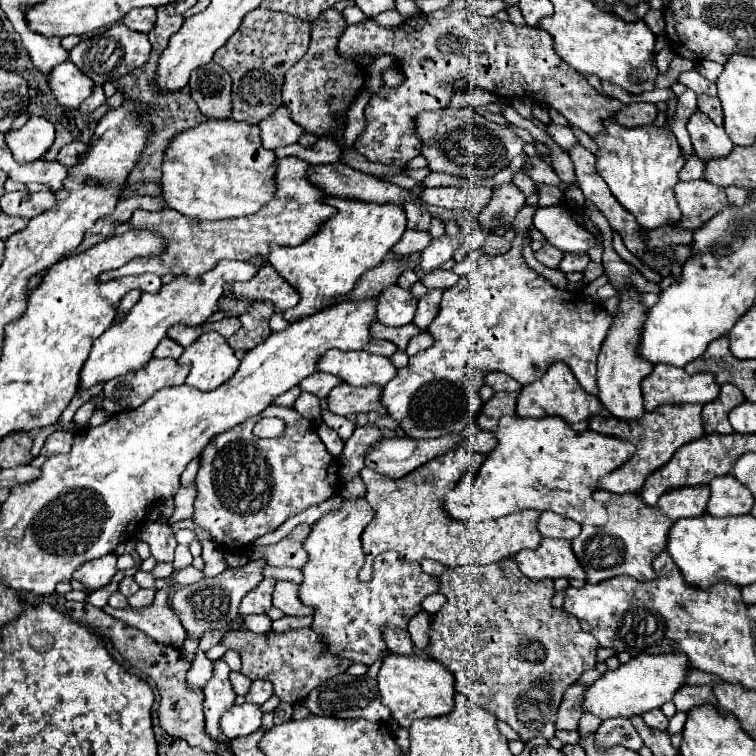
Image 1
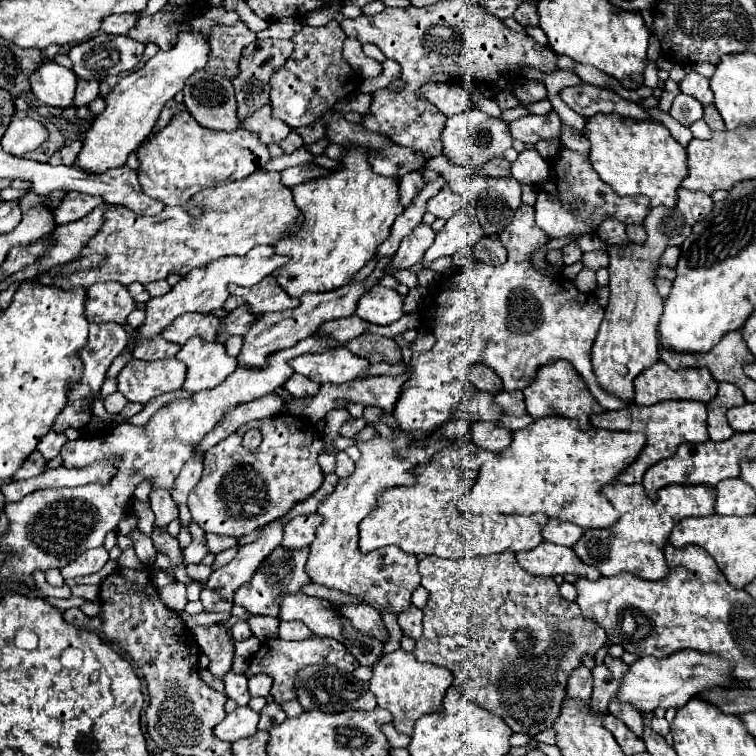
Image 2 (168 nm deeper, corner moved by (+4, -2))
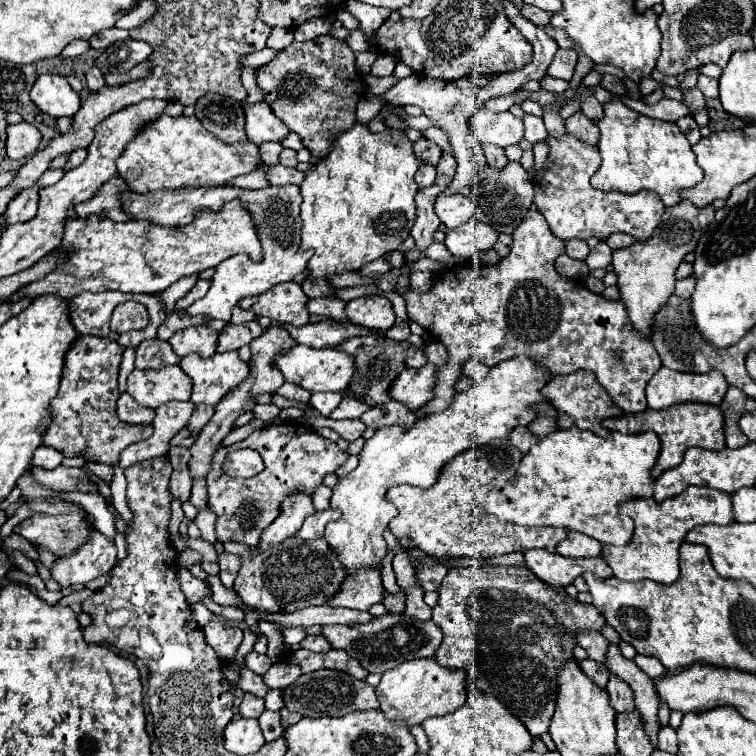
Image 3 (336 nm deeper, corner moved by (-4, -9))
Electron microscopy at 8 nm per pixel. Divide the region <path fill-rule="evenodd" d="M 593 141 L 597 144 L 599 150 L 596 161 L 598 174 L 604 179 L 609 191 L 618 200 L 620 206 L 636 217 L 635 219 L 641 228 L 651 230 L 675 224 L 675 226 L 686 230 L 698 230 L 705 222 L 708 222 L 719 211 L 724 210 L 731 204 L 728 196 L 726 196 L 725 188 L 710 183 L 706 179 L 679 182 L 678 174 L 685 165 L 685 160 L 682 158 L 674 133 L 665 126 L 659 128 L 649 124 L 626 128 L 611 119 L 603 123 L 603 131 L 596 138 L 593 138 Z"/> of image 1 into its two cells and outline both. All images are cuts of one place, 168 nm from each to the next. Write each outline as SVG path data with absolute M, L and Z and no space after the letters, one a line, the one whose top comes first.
M611 119L603 123L603 131L593 141L599 150L598 174L620 206L636 217L641 228L651 230L679 222L681 211L675 199L675 185L685 160L670 129L653 124L626 128Z
M703 178L678 182L675 185L675 199L681 211L681 219L675 226L686 230L698 230L731 204L724 187Z

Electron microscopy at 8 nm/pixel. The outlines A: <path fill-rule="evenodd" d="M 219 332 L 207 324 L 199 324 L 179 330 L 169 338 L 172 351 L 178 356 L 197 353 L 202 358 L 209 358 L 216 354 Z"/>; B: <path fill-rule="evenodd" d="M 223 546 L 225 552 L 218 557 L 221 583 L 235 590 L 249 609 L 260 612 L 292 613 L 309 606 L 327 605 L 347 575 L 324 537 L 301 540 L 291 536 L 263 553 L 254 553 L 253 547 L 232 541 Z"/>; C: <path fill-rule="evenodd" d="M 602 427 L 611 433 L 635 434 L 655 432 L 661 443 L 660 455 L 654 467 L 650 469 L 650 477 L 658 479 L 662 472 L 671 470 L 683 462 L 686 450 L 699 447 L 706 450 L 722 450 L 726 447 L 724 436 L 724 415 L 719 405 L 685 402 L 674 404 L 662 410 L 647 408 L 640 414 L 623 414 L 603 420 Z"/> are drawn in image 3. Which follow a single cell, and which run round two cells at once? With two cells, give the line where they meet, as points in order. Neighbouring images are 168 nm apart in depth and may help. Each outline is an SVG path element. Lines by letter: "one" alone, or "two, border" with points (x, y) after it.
A: one
B: two, border (225, 552), (237, 553), (240, 557), (239, 568), (232, 579), (233, 588)
C: one

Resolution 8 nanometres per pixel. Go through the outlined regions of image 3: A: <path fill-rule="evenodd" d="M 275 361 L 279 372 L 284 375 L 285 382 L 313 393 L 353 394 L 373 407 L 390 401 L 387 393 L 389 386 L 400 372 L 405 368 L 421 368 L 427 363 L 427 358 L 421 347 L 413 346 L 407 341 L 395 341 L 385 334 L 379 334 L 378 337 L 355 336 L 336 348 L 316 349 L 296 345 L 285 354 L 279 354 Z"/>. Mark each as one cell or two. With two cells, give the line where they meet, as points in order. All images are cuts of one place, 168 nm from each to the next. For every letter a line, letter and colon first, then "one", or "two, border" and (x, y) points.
A: two, border (336, 347), (348, 353), (353, 359), (354, 373), (347, 385), (348, 392)

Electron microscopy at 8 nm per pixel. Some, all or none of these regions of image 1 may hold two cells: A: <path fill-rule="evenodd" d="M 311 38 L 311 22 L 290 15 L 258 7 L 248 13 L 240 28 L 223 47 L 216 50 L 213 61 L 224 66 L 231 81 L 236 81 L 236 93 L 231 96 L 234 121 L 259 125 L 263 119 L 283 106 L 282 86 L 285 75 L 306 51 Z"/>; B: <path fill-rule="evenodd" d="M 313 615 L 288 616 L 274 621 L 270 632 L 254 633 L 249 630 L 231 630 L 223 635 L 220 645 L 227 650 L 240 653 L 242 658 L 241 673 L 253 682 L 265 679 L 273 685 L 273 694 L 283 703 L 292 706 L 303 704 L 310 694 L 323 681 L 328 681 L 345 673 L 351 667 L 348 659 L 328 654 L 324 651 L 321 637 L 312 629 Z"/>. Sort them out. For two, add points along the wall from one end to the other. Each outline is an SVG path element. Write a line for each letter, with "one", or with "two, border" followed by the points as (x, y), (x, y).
A: one
B: two, border (309, 628), (301, 627), (286, 631), (271, 630)

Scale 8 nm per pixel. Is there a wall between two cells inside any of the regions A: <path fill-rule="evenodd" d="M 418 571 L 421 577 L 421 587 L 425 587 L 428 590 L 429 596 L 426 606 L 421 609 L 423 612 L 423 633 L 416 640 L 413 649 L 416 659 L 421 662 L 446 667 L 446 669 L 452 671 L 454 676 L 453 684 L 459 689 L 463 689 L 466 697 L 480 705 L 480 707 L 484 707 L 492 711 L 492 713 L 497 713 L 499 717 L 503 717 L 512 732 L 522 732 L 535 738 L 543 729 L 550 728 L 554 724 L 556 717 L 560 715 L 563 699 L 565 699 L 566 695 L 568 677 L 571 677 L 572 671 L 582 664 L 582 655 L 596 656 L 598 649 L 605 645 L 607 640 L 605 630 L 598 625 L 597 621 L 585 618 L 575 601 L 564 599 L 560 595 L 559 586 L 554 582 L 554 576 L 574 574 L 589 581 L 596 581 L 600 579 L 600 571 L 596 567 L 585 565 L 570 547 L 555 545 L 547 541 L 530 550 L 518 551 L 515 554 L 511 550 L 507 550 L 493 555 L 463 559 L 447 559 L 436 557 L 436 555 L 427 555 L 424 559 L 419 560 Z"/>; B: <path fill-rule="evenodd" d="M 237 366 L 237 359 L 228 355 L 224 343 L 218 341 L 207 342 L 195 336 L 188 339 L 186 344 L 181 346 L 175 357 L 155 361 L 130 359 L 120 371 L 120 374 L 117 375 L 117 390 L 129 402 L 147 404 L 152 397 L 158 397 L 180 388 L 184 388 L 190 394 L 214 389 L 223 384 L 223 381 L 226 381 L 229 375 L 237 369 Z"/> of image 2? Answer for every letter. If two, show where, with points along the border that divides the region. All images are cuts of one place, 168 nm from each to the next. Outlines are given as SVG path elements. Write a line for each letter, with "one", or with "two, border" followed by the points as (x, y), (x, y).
A: two, border (515, 554), (516, 561), (525, 570), (532, 574), (546, 575), (553, 578)
B: two, border (174, 357), (178, 358), (186, 368), (183, 387)

